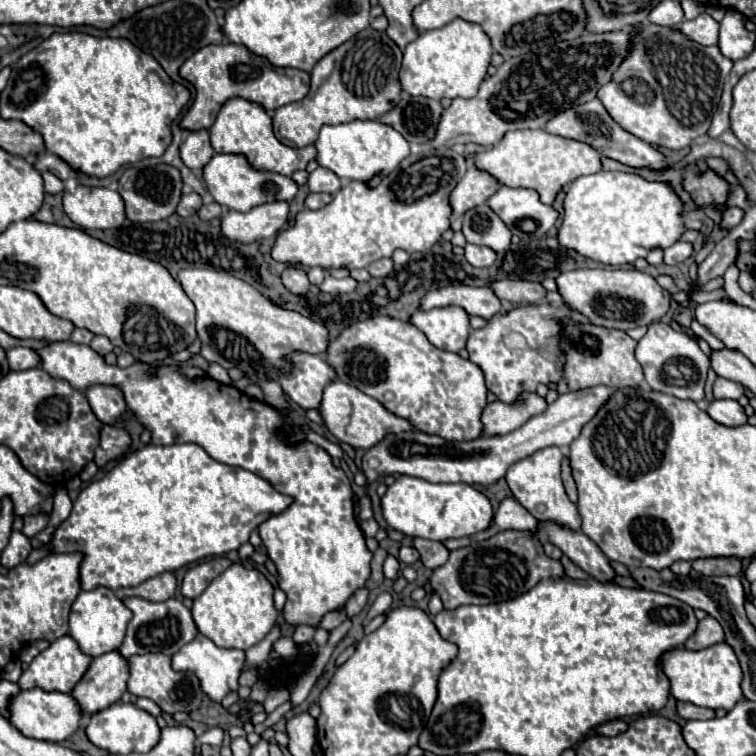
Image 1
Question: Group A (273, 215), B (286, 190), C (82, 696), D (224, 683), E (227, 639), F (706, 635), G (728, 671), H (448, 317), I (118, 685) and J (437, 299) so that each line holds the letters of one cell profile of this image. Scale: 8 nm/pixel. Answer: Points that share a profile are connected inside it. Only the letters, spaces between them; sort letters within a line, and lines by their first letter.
A
B
C I
D
E
F
G
H
J

